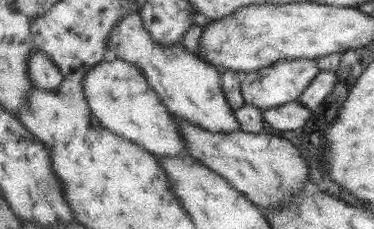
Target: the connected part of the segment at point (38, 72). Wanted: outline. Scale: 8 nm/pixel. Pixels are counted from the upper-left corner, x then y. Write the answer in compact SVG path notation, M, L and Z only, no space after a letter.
M38 49L30 51L28 74L34 87L45 91L55 91L63 79L59 68L55 67L47 54Z

